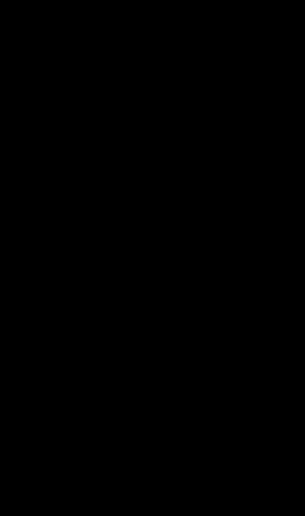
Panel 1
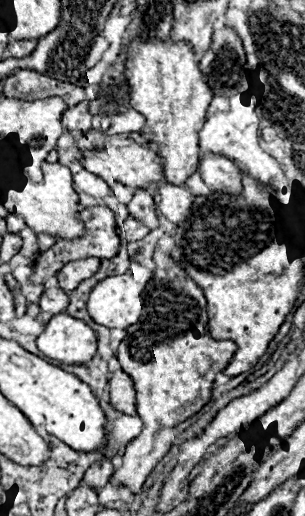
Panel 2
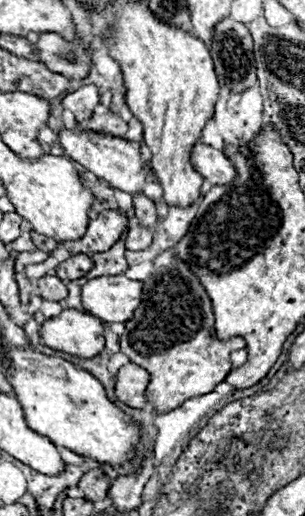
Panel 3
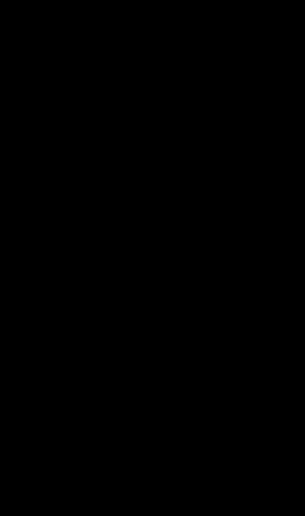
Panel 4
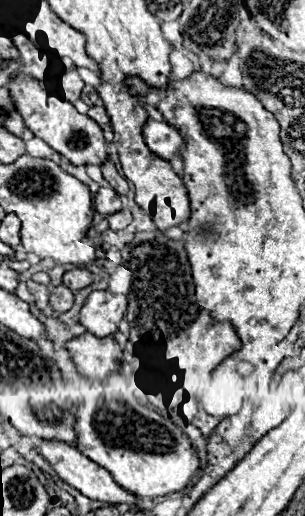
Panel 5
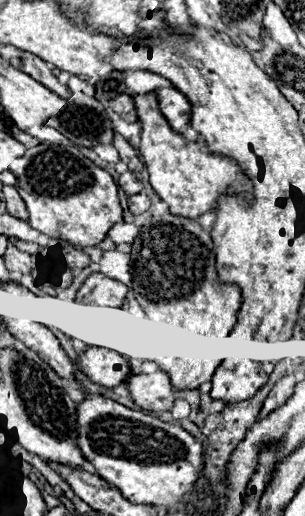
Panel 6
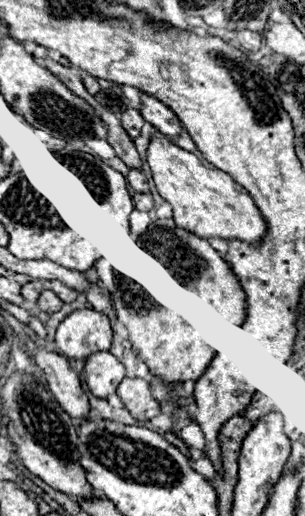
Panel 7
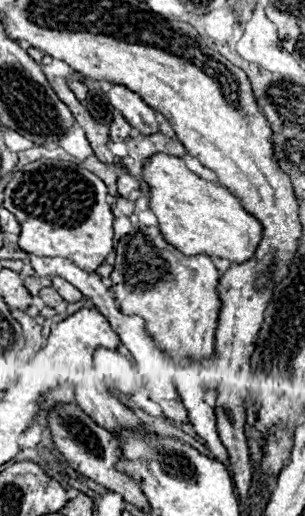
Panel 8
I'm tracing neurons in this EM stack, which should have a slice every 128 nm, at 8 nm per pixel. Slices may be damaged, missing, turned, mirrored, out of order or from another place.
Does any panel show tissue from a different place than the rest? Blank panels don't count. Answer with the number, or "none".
none

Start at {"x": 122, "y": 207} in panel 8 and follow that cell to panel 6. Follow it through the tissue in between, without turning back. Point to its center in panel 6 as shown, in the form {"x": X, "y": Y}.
{"x": 138, "y": 204}

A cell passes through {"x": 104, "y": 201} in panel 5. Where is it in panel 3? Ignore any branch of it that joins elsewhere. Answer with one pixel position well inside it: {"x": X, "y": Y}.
{"x": 107, "y": 229}

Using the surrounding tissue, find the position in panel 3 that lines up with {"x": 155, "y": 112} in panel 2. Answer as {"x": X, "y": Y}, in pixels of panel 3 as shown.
{"x": 159, "y": 118}

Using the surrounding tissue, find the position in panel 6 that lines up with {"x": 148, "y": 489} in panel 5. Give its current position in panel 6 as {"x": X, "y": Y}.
{"x": 136, "y": 487}

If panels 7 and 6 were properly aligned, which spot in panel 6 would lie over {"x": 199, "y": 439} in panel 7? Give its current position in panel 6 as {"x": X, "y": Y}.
{"x": 216, "y": 429}

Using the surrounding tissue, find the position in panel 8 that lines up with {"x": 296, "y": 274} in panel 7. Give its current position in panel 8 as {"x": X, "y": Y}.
{"x": 277, "y": 280}

